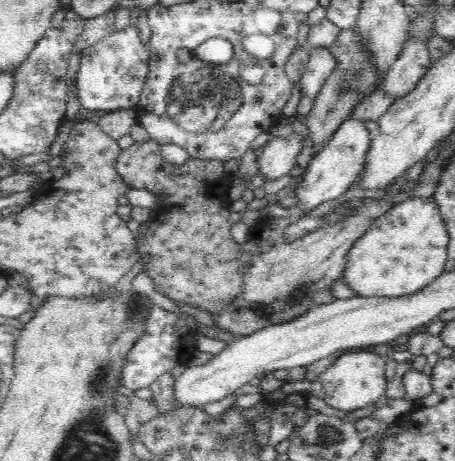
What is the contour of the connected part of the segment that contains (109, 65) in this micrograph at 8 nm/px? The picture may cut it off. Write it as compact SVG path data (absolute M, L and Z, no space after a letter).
M131 24L124 30L113 32L93 47L83 50L81 65L75 78L80 103L91 111L137 109L149 71L149 57L149 47L143 45L139 31Z

